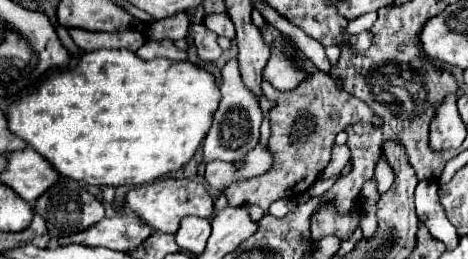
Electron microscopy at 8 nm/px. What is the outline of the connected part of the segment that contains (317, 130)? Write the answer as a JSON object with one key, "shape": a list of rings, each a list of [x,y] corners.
{"shape":[[[292,47],[290,57],[306,71],[306,81],[292,91],[278,91],[268,81],[262,81],[264,97],[270,101],[270,149],[274,153],[274,169],[262,177],[240,181],[240,185],[226,189],[228,205],[258,205],[268,211],[268,207],[282,197],[298,197],[298,193],[304,193],[312,183],[316,183],[318,175],[328,165],[336,133],[340,133],[348,123],[374,121],[374,115],[364,101],[336,89],[332,77],[320,71],[298,47]]]}

